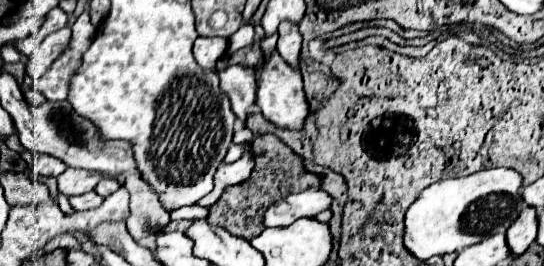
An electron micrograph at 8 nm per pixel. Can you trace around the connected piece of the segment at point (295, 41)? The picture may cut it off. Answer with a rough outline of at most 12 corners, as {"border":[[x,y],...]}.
{"border":[[282,23],[278,31],[278,53],[300,69],[302,35],[298,25]]}

